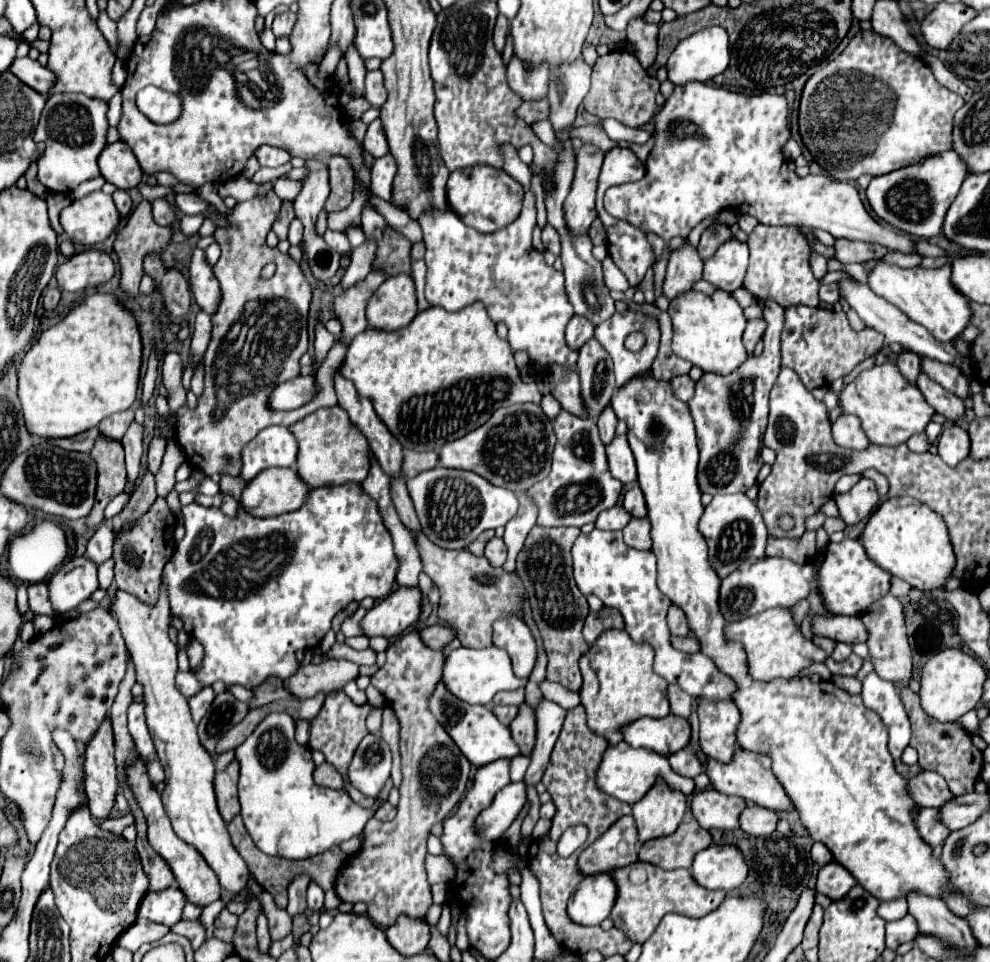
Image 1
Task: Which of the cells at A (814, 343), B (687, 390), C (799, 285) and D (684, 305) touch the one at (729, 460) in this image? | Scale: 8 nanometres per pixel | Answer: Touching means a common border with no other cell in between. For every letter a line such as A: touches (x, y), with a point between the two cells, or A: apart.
A: touches (780, 338)
B: touches (694, 393)
C: touches (774, 300)
D: touches (727, 372)

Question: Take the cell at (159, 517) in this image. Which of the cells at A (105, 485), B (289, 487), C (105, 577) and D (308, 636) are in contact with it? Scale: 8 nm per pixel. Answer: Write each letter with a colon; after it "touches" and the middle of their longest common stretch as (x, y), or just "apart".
A: apart
B: apart
C: touches (114, 567)
D: touches (168, 561)

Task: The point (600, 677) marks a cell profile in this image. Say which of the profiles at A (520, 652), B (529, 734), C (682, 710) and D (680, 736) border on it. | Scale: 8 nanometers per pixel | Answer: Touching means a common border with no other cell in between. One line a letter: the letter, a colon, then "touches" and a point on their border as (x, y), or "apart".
A: apart
B: apart
C: touches (668, 699)
D: touches (641, 718)

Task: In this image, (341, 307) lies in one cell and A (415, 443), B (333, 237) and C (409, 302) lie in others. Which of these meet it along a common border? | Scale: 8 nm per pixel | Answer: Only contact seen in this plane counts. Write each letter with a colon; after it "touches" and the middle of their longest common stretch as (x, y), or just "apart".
A: touches (357, 334)
B: apart
C: touches (370, 298)

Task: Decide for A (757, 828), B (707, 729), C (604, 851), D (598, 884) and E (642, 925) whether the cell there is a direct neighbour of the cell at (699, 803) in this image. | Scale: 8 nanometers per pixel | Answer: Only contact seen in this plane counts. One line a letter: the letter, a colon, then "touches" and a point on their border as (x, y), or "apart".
A: touches (738, 816)
B: apart
C: apart
D: apart
E: apart

